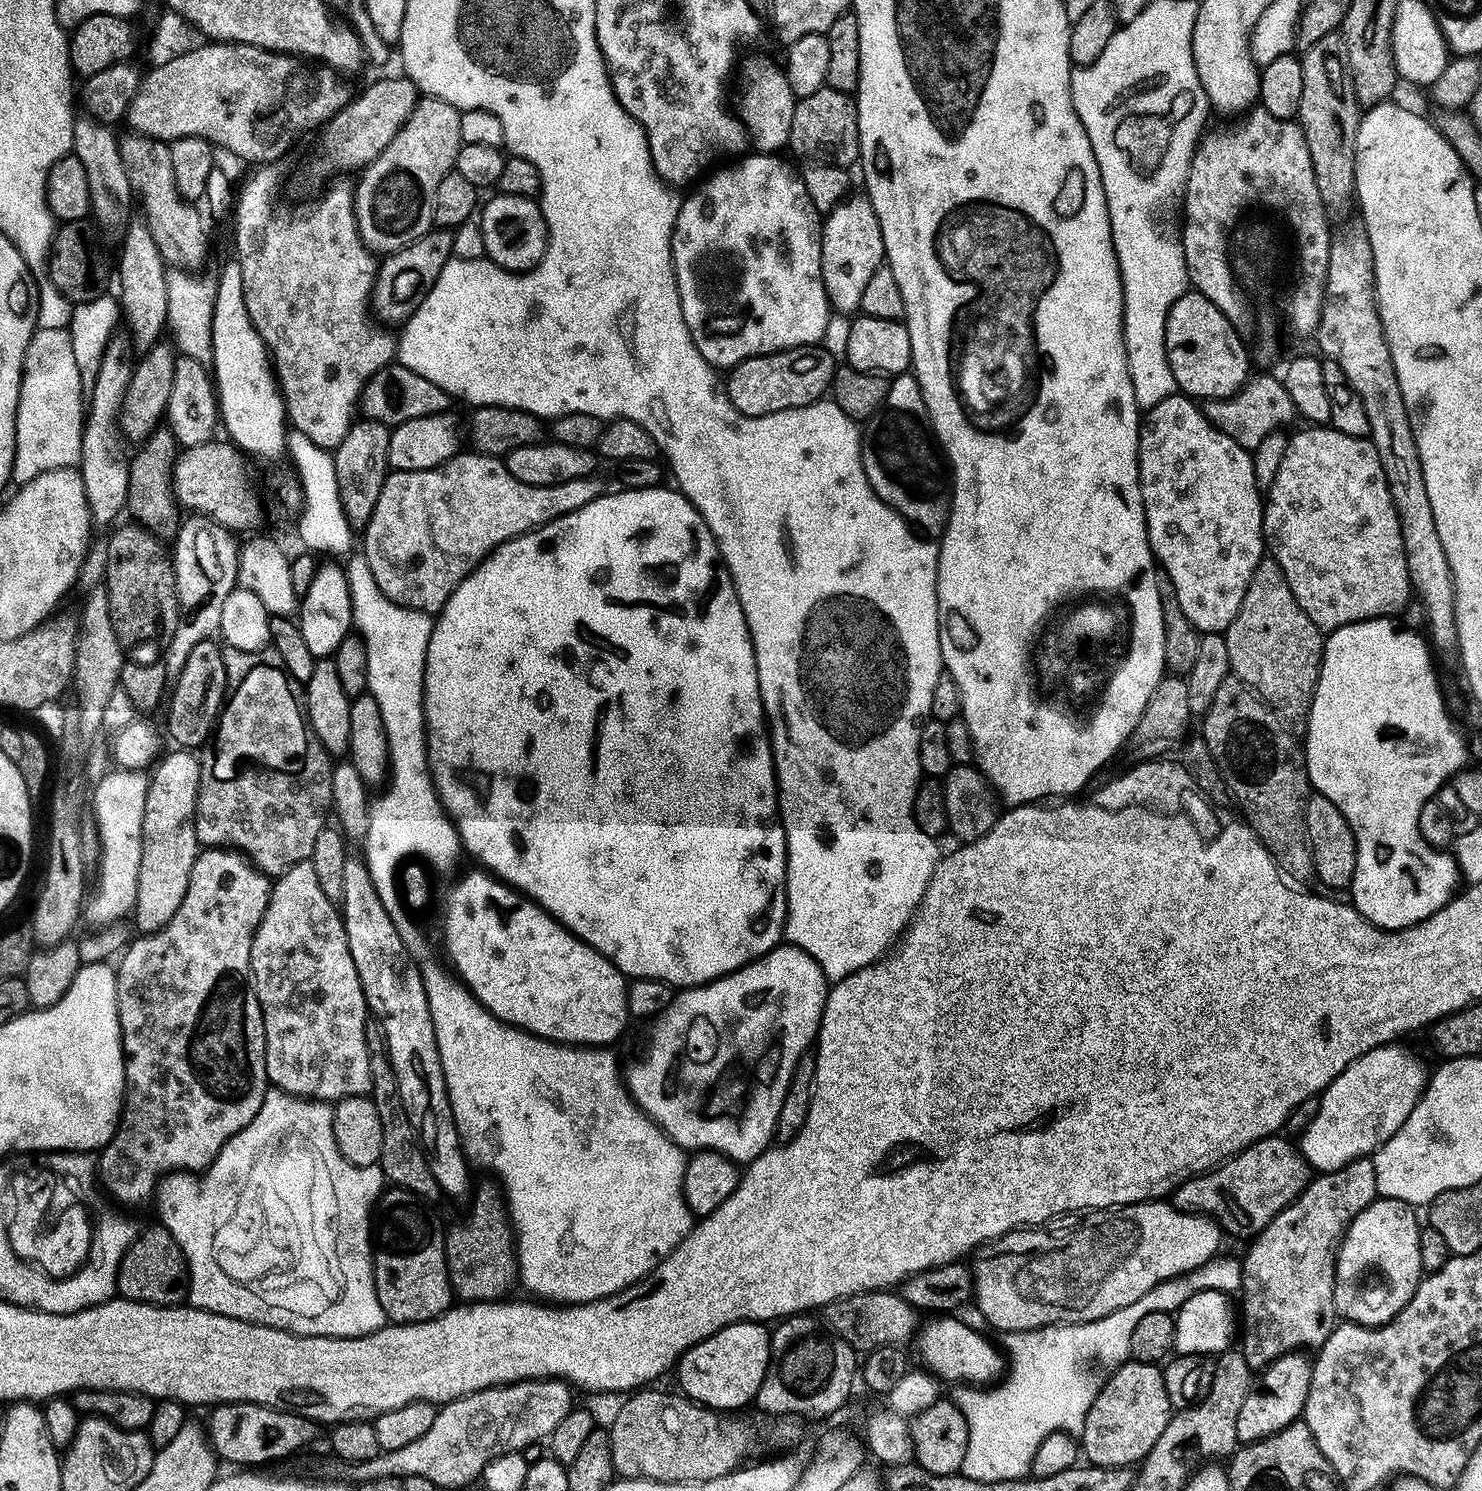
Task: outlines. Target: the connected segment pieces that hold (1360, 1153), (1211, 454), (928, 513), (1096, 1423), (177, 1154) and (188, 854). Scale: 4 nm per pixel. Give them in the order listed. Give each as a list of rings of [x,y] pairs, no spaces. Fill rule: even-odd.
[[[1403,1043],[1379,1044],[1362,1054],[1334,1082],[1330,1082],[1320,1096],[1320,1109],[1308,1127],[1304,1129],[1298,1140],[1298,1150],[1304,1155],[1304,1160],[1309,1169],[1317,1173],[1333,1172],[1355,1160],[1371,1157],[1377,1148],[1387,1145],[1389,1138],[1410,1118],[1410,1110],[1420,1100],[1425,1086],[1428,1085],[1429,1069],[1424,1069],[1424,1064],[1408,1048],[1403,1048]]]
[[[1173,394],[1170,398],[1158,402],[1158,406],[1149,408],[1143,413],[1140,426],[1140,493],[1144,503],[1144,521],[1148,527],[1148,541],[1152,547],[1152,555],[1157,565],[1174,584],[1182,612],[1198,633],[1224,633],[1230,626],[1230,622],[1234,622],[1234,614],[1238,614],[1238,606],[1242,606],[1242,598],[1246,594],[1246,586],[1250,586],[1250,578],[1254,574],[1254,570],[1266,556],[1264,500],[1262,499],[1262,489],[1256,483],[1251,451],[1238,446],[1238,442],[1234,442],[1234,438],[1226,438],[1226,434],[1222,434],[1222,430],[1214,427],[1204,416],[1203,407],[1193,397]]]
[[[915,375],[891,377],[884,406],[870,427],[860,450],[870,486],[878,498],[892,505],[909,525],[929,537],[939,537],[948,524],[952,509],[952,478],[932,431],[932,419],[928,416],[928,407]]]
[[[1130,1359],[1117,1368],[1099,1389],[1082,1433],[1083,1459],[1098,1468],[1122,1468],[1143,1461],[1174,1413],[1166,1394],[1164,1373],[1157,1365]]]
[[[124,1100],[118,1134],[104,1145],[98,1156],[98,1176],[104,1188],[120,1204],[151,1201],[156,1185],[169,1172],[203,1173],[224,1143],[253,1123],[263,1100]]]
[[[172,750],[155,765],[146,790],[146,806],[142,814],[142,862],[138,866],[135,931],[157,932],[174,918],[186,886],[190,886],[190,870],[202,851],[196,840],[196,803],[200,785],[200,756],[192,750]]]

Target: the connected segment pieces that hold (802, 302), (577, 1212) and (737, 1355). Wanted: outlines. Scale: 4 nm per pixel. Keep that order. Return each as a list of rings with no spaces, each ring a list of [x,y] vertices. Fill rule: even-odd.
[[[748,154],[729,163],[732,164],[729,168],[721,167],[716,170],[721,172],[713,171],[711,173],[713,176],[705,184],[697,183],[695,185],[697,188],[688,197],[685,195],[681,199],[676,225],[672,227],[672,268],[676,271],[682,318],[690,330],[694,346],[698,346],[698,354],[702,354],[708,365],[717,370],[731,370],[751,356],[765,356],[771,352],[781,352],[803,344],[820,344],[823,341],[824,331],[828,328],[830,305],[824,289],[820,261],[822,216],[810,202],[810,194],[806,194],[803,175],[797,169],[795,172],[786,161],[779,160],[780,158],[776,154]]]
[[[423,961],[420,964],[420,973],[424,979],[426,986],[426,998],[430,1002],[430,1018],[434,1022],[434,1034],[438,1038],[438,1054],[442,1058],[442,1070],[444,1071],[444,1081],[448,1087],[448,1097],[450,1098],[450,1106],[454,1114],[454,1122],[456,1129],[460,1135],[460,1144],[464,1148],[464,1155],[468,1157],[473,1165],[476,1164],[480,1168],[489,1168],[494,1175],[500,1179],[499,1187],[502,1189],[503,1199],[506,1201],[506,1211],[508,1213],[509,1221],[512,1225],[514,1233],[514,1243],[516,1246],[516,1270],[518,1273],[519,1283],[524,1283],[530,1291],[533,1292],[533,1297],[539,1298],[544,1302],[559,1302],[561,1305],[567,1306],[570,1304],[589,1304],[591,1300],[601,1300],[603,1296],[609,1296],[615,1292],[621,1292],[622,1289],[630,1287],[631,1284],[641,1280],[643,1276],[647,1276],[649,1272],[653,1272],[659,1264],[665,1260],[667,1256],[672,1253],[674,1249],[681,1244],[687,1237],[689,1232],[694,1227],[694,1217],[692,1211],[688,1209],[688,1204],[684,1200],[684,1165],[686,1163],[686,1152],[676,1145],[666,1135],[661,1132],[660,1127],[656,1125],[647,1116],[633,1100],[631,1094],[626,1087],[626,1081],[622,1075],[622,1064],[616,1061],[616,1056],[612,1053],[613,1049],[608,1046],[577,1046],[575,1044],[559,1044],[556,1040],[543,1040],[540,1036],[535,1036],[532,1032],[525,1032],[522,1028],[515,1028],[513,1024],[508,1024],[505,1020],[499,1020],[497,1016],[487,1010],[476,1000],[471,990],[460,978],[457,978],[451,971],[447,972],[440,964],[435,964],[434,961]]]
[[[743,1320],[731,1324],[684,1351],[678,1361],[683,1395],[713,1410],[732,1410],[728,1408],[751,1405],[771,1360],[772,1337],[767,1323]]]

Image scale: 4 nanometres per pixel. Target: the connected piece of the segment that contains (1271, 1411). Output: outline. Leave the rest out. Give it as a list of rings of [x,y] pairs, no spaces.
[[[1298,1350],[1288,1352],[1267,1365],[1262,1372],[1266,1379],[1272,1380],[1273,1390],[1258,1392],[1252,1390],[1239,1408],[1236,1421],[1236,1434],[1241,1445],[1255,1444],[1273,1436],[1303,1415],[1312,1377],[1311,1359]]]

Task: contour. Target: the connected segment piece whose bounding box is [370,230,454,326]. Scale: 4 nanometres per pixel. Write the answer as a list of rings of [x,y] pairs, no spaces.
[[[433,230],[427,232],[420,240],[415,240],[410,246],[387,253],[379,261],[376,285],[372,287],[370,308],[375,319],[385,320],[380,322],[385,325],[396,324],[395,326],[403,325],[405,320],[409,320],[420,309],[420,303],[424,301],[426,294],[430,294],[434,282],[438,282],[442,266],[446,266],[446,262],[453,259],[453,246],[454,238],[451,231]]]

